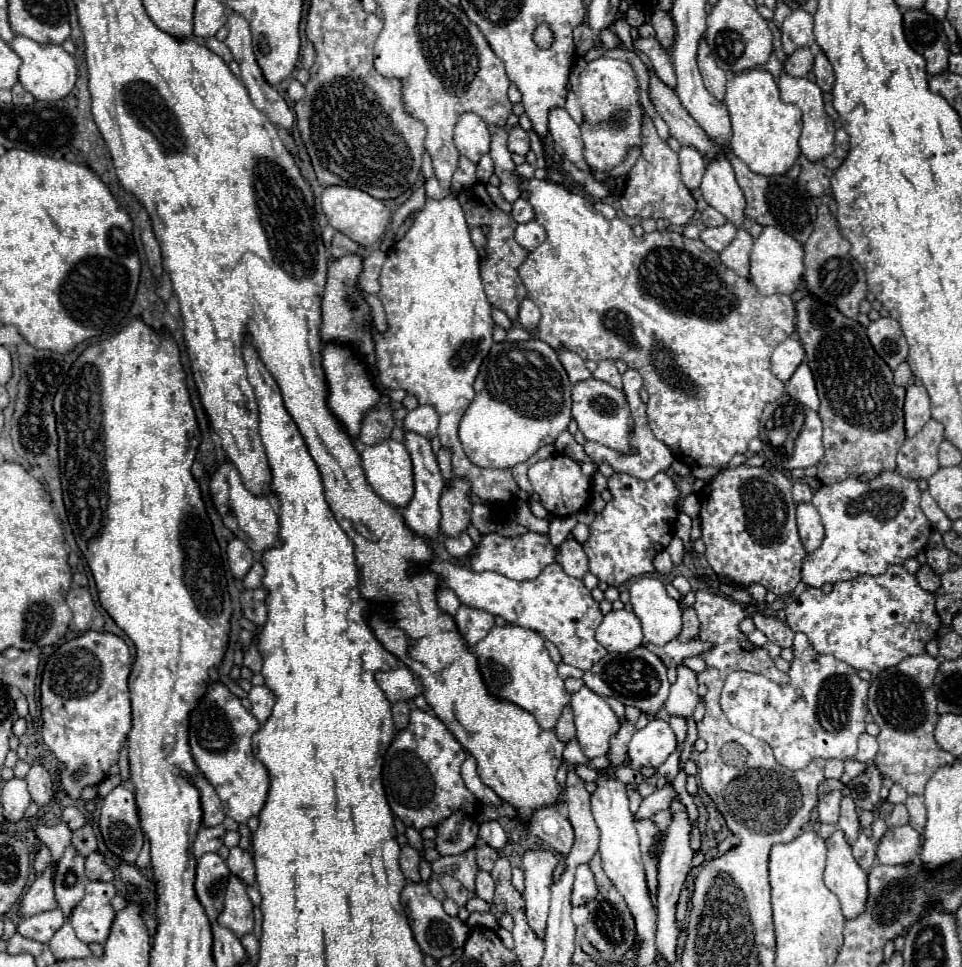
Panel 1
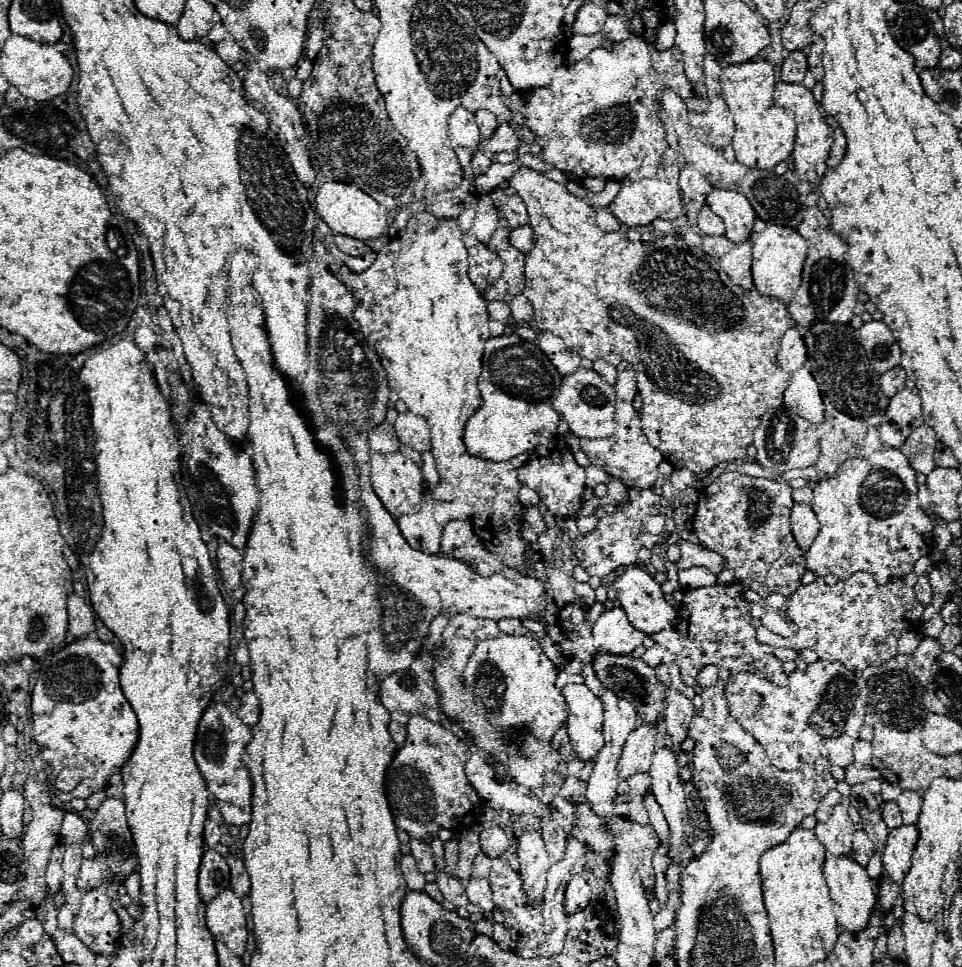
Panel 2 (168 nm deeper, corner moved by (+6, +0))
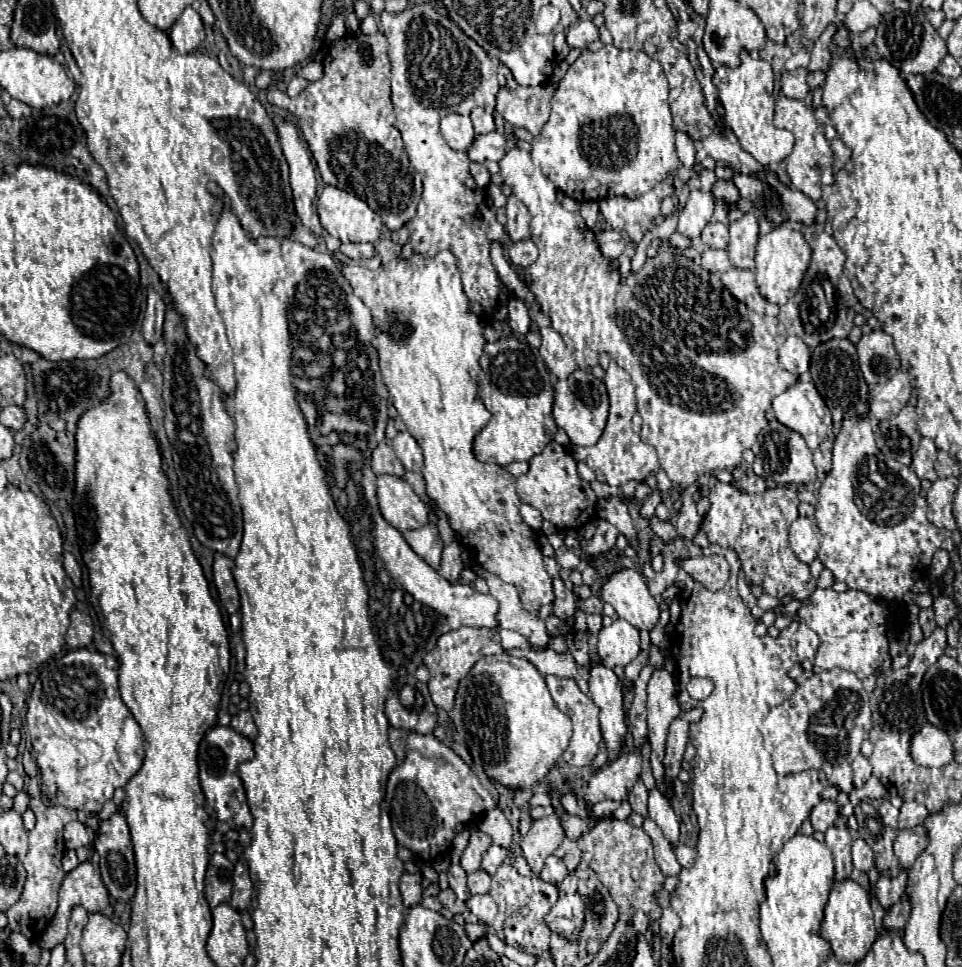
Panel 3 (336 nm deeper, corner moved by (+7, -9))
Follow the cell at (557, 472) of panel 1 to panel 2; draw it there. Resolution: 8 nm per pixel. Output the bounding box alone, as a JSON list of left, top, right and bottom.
[517,452,583,516]

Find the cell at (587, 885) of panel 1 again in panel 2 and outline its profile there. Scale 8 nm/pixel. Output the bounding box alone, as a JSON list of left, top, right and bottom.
[563,874,589,914]

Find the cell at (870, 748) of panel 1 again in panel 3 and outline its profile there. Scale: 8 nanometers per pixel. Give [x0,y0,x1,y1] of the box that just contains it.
[852,755,872,789]

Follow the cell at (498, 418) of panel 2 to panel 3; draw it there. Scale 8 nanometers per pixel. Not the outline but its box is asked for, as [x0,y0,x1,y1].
[474,337,556,465]

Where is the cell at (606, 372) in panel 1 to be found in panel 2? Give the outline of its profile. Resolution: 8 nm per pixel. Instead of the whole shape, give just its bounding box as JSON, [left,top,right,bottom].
[593,360,617,386]

